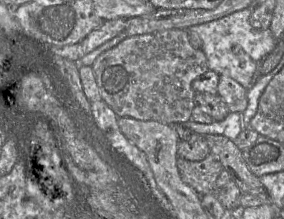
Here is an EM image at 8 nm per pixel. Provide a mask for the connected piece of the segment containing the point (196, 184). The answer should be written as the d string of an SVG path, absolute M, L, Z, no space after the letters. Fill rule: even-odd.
M212 153L200 161L178 157L177 167L182 180L201 196L216 191L216 180L224 169L218 157Z

